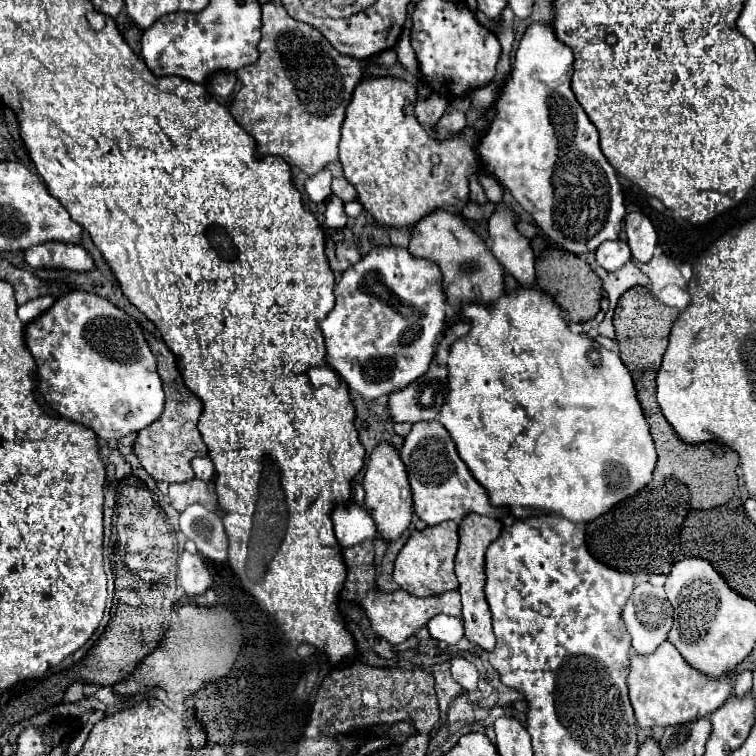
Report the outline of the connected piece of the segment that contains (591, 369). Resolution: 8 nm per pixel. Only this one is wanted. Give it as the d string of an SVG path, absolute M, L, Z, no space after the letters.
M519 288L515 292L507 292L493 306L487 306L487 308L483 304L469 302L463 306L461 314L463 314L461 316L463 320L469 320L471 330L461 340L455 340L451 346L449 360L447 360L449 394L439 412L439 422L451 434L459 456L469 466L473 478L487 490L489 502L495 508L507 508L509 514L515 518L529 518L535 514L555 514L555 516L567 518L575 524L579 524L579 522L589 524L589 522L593 522L593 518L603 516L613 506L617 506L621 500L633 496L637 490L641 490L643 486L647 486L651 482L651 472L657 464L655 444L649 434L649 424L643 416L641 404L637 402L633 378L631 378L629 370L625 368L625 364L621 362L617 352L603 348L601 344L597 344L591 338L585 338L583 334L571 332L567 320L563 320L563 316L561 316L557 302L537 288Z

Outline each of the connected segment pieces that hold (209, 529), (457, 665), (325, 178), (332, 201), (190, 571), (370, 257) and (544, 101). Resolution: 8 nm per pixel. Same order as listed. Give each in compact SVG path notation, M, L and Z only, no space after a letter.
M187 508L181 514L181 532L195 542L201 556L213 562L227 562L227 534L221 516L205 508Z
M451 658L451 676L465 690L475 690L477 688L477 680L479 680L477 668L465 658Z
M323 168L321 172L313 174L307 178L305 182L305 194L311 202L325 202L329 196L331 196L331 180L333 180L333 174L329 168Z
M331 196L325 208L325 230L327 232L341 230L345 228L345 222L347 222L347 214L343 212L343 202L337 196Z
M183 552L177 560L177 580L187 596L199 596L211 586L211 574L199 554Z
M377 246L363 256L355 266L347 268L335 286L335 308L319 322L325 336L327 364L345 380L345 384L359 392L365 400L389 396L405 388L427 372L435 342L447 320L447 302L441 288L441 270L431 260L413 258L405 248Z
M533 22L527 26L515 62L495 102L497 116L477 144L483 170L493 174L497 182L511 190L515 200L535 218L537 226L555 240L563 250L583 254L597 250L605 240L617 240L625 216L623 190L617 182L615 168L607 162L599 148L599 132L585 116L571 90L573 52L557 40L551 22Z

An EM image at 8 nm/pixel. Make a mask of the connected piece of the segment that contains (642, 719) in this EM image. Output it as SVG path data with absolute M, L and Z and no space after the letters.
M663 642L653 654L631 658L629 672L629 698L635 710L637 724L641 728L653 726L673 726L687 724L699 718L707 718L719 710L729 696L733 696L733 680L727 676L711 678L703 672L697 672L687 660L677 652L671 642Z

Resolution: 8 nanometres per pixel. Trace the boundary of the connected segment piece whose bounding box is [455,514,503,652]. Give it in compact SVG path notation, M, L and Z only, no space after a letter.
M469 514L459 522L459 550L455 558L455 574L459 580L459 592L463 598L463 626L465 626L465 638L471 640L473 644L481 646L483 650L491 652L495 648L495 636L491 628L491 612L483 594L485 586L485 550L497 536L501 534L501 520L493 520L481 514Z

